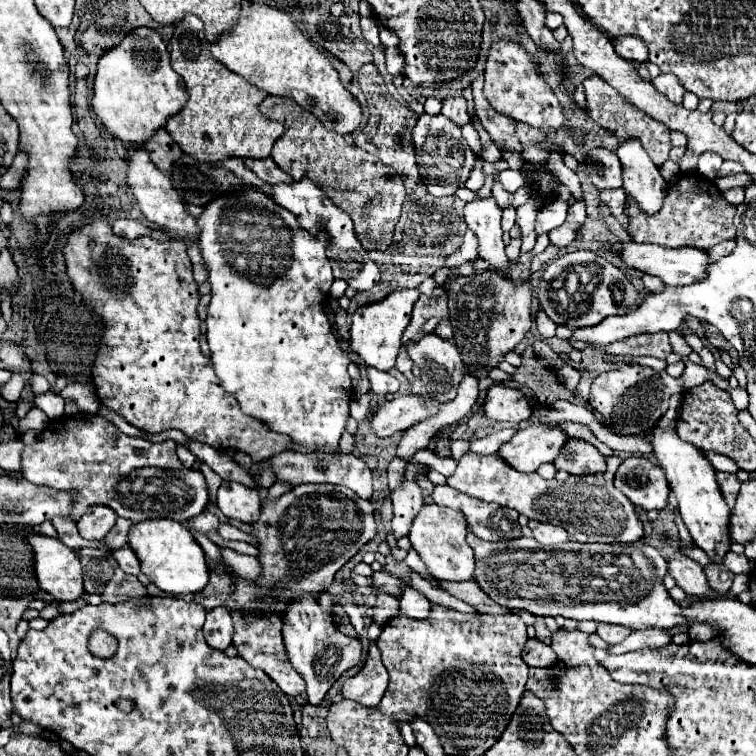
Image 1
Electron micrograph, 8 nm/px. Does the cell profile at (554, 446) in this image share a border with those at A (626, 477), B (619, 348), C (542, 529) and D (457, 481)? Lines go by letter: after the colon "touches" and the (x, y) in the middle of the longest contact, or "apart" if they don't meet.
A: apart
B: apart
C: apart
D: touches (513, 466)

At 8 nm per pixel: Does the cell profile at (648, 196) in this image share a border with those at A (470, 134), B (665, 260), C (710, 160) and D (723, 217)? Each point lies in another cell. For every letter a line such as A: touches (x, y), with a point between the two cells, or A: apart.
A: apart
B: apart
C: apart
D: touches (642, 207)

